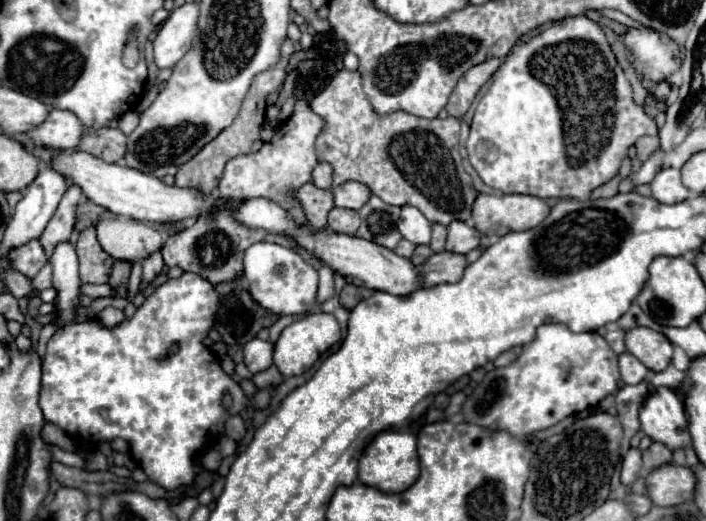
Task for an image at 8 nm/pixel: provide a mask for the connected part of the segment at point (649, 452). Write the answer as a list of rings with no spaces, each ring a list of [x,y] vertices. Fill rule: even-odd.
[[[653,442],[643,452],[643,470],[649,472],[653,470],[653,466],[661,466],[661,462],[669,462],[669,460],[671,460],[671,450],[661,442]]]

